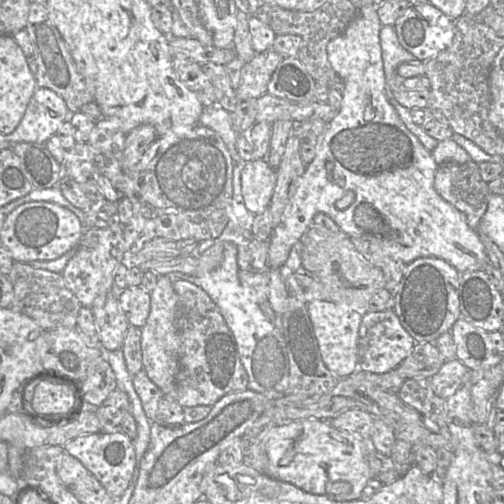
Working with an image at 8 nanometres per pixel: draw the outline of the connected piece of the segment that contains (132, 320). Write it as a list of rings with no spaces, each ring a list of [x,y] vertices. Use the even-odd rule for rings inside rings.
[[[141,286],[118,292],[118,302],[130,326],[142,328],[150,313],[150,293]]]

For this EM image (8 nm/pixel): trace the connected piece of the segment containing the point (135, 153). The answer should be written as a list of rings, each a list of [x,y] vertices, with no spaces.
[[[149,123],[141,124],[130,130],[125,136],[121,158],[122,170],[130,170],[135,166],[157,136],[155,127]]]

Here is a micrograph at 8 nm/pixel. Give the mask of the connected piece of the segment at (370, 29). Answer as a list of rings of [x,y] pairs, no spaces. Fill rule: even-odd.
[[[367,5],[345,31],[327,45],[328,60],[344,83],[342,103],[338,114],[328,122],[324,134],[318,139],[314,159],[306,166],[304,174],[291,183],[280,222],[268,240],[269,267],[279,268],[283,275],[291,249],[313,224],[317,213],[328,215],[349,237],[367,240],[384,255],[405,264],[417,258],[436,257],[463,273],[483,270],[490,262],[478,231],[470,227],[466,215],[435,190],[434,179],[439,165],[432,152],[407,128],[392,104],[382,60],[381,28],[377,6]],[[348,192],[355,194],[353,203],[348,208],[338,209],[336,203]]]

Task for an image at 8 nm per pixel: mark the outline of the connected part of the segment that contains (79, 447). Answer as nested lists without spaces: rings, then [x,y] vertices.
[[[122,432],[93,433],[69,441],[63,448],[78,459],[114,499],[123,495],[136,466],[134,441],[128,436]]]

